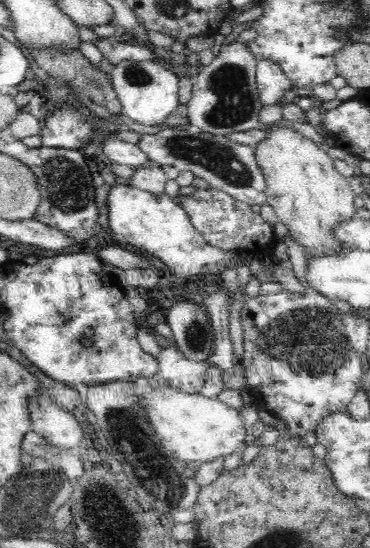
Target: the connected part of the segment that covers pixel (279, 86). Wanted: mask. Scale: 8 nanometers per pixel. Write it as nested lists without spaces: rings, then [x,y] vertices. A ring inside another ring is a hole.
[[[257,62],[256,78],[259,100],[263,106],[279,103],[284,93],[293,88],[283,70],[273,62]]]

